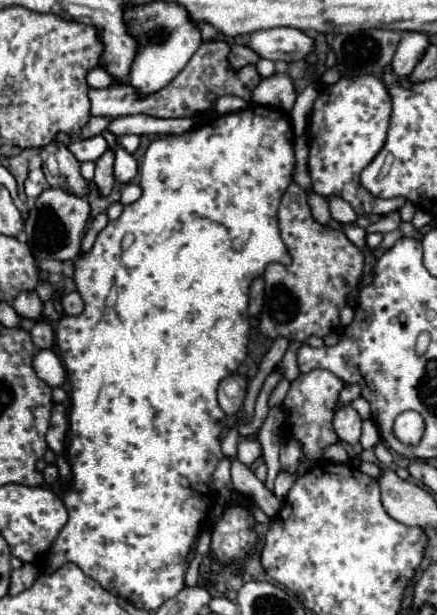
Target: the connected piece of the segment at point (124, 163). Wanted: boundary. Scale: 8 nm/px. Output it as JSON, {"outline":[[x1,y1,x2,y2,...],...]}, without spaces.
{"outline":[[103,131,103,137,109,141,109,149,115,153,115,181,117,183,129,183,137,175,135,159,125,149,115,145,115,135,113,133]]}

